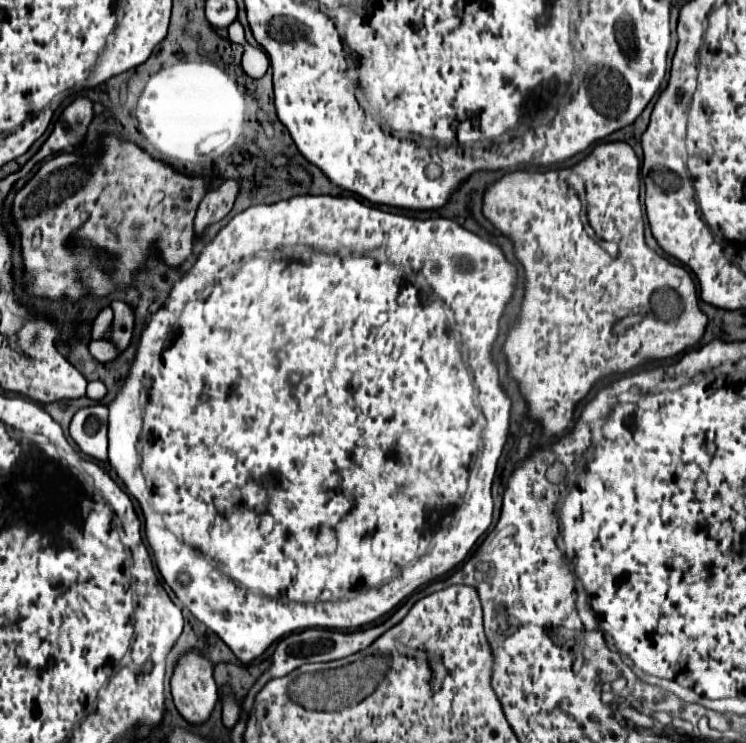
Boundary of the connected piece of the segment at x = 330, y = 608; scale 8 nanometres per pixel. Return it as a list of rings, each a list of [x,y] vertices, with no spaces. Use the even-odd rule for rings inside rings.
[[[301,195],[269,204],[269,206],[267,204],[251,206],[247,210],[243,210],[241,214],[233,216],[231,222],[211,242],[207,242],[207,246],[199,254],[197,262],[193,264],[191,272],[185,274],[173,286],[171,296],[165,302],[165,306],[159,308],[151,316],[151,320],[149,320],[149,324],[147,324],[147,328],[141,336],[141,342],[139,342],[139,348],[137,348],[135,362],[131,366],[129,378],[127,378],[125,386],[121,388],[121,392],[117,394],[117,398],[109,404],[109,464],[115,468],[117,476],[123,480],[127,492],[133,498],[137,498],[137,502],[143,510],[148,546],[163,580],[175,592],[175,596],[181,600],[181,604],[185,608],[189,608],[189,612],[199,622],[203,622],[209,630],[213,630],[233,650],[233,654],[237,656],[237,660],[241,664],[253,662],[275,640],[281,640],[283,636],[287,636],[291,632],[297,632],[297,630],[305,630],[305,628],[355,630],[355,628],[361,628],[361,626],[367,626],[367,624],[375,622],[377,618],[381,618],[383,614],[393,610],[413,590],[437,580],[439,576],[445,576],[455,566],[459,566],[467,558],[467,554],[473,548],[473,544],[477,542],[477,538],[487,530],[487,526],[491,524],[494,511],[494,503],[491,500],[491,482],[494,481],[496,476],[498,460],[507,440],[509,410],[511,410],[512,405],[509,396],[505,394],[505,390],[499,384],[499,374],[497,374],[497,368],[491,360],[491,344],[497,338],[499,320],[505,312],[505,306],[513,296],[515,280],[517,280],[517,268],[515,268],[515,264],[511,264],[503,256],[501,248],[491,244],[489,240],[483,240],[477,234],[461,228],[455,220],[449,220],[449,218],[419,220],[419,218],[409,218],[409,216],[403,216],[403,214],[391,214],[391,212],[379,210],[377,206],[367,206],[359,200],[355,200],[355,198],[341,198],[341,196],[331,195]],[[416,274],[420,274],[425,282],[421,284],[421,282],[417,282],[417,278],[414,280]],[[443,508],[450,512],[450,514],[440,518],[444,526],[442,528],[437,527],[432,534],[428,535],[429,537],[424,536],[423,538],[421,528],[423,528],[423,522],[425,522],[425,512],[442,512]]]

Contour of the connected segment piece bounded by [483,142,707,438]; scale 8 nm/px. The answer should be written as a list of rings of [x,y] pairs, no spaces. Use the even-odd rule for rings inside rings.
[[[627,142],[597,144],[591,154],[573,166],[573,172],[577,172],[585,184],[587,218],[591,227],[585,227],[579,220],[581,201],[573,190],[569,190],[565,180],[569,172],[565,170],[515,170],[489,184],[483,194],[483,216],[513,242],[513,254],[525,270],[521,312],[509,324],[501,350],[507,358],[509,376],[517,382],[519,392],[527,402],[529,420],[541,426],[545,438],[557,436],[571,426],[577,404],[599,380],[611,374],[629,372],[653,360],[673,358],[695,346],[703,338],[707,326],[707,316],[699,310],[697,290],[687,270],[671,264],[645,244],[643,212],[639,204],[639,160],[633,148]],[[594,233],[603,240],[619,244],[617,258],[611,258],[601,248],[601,240],[590,236]]]

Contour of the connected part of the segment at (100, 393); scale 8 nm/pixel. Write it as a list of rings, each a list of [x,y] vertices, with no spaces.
[[[89,382],[87,386],[87,396],[91,400],[101,400],[107,394],[107,388],[102,382]]]

